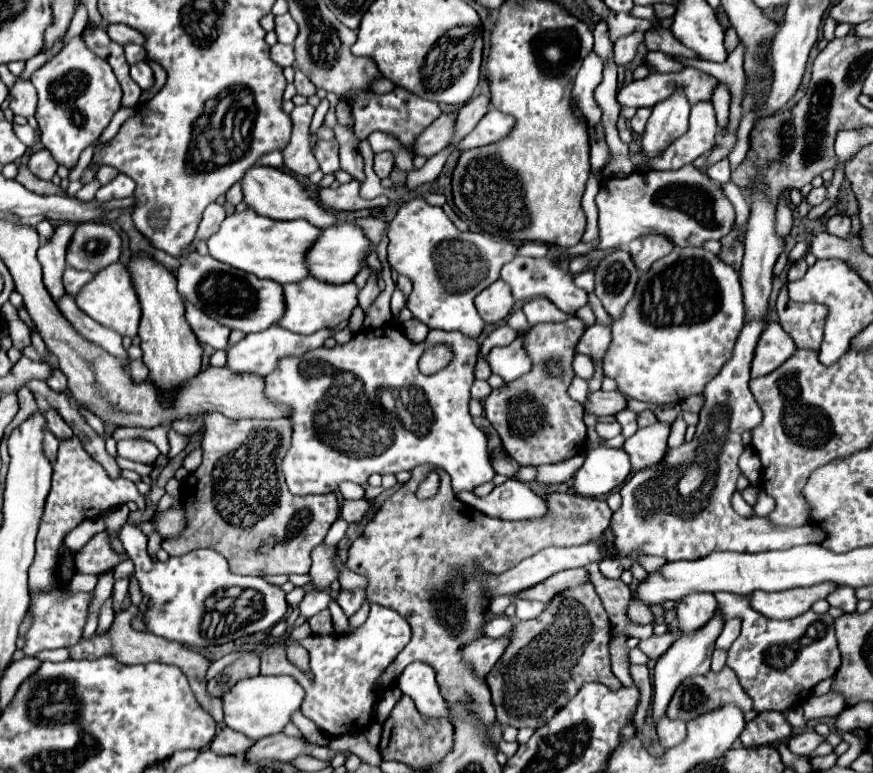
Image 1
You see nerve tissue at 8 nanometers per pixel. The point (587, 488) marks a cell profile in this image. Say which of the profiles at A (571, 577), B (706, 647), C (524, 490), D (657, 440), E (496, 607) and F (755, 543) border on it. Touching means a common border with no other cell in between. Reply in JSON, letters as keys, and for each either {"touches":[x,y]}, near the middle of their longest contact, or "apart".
{"A":"apart","B":"apart","C":"apart","D":{"touches":[629,458]},"E":"apart","F":{"touches":[624,481]}}

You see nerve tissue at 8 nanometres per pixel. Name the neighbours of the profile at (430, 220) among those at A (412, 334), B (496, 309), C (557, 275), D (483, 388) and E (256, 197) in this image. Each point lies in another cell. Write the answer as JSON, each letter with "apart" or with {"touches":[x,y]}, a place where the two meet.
{"A":{"touches":[422,322]},"B":{"touches":[478,295]},"C":{"touches":[503,266]},"D":"apart","E":"apart"}

